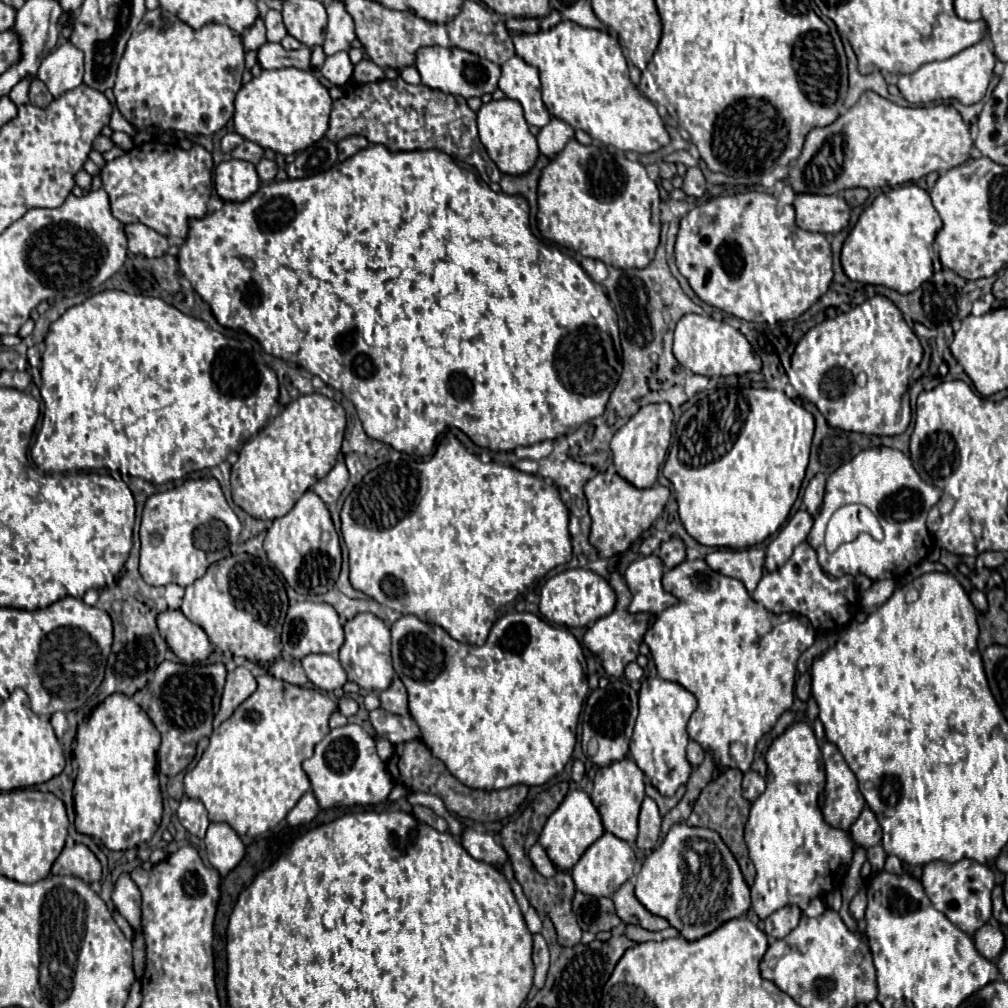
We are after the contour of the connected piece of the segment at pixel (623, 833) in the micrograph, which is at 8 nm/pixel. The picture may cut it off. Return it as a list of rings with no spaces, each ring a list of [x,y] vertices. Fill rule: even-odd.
[[[624,758],[600,768],[592,780],[590,798],[602,816],[604,830],[632,844],[638,834],[638,812],[644,800],[644,772],[640,772],[638,764],[630,758]]]

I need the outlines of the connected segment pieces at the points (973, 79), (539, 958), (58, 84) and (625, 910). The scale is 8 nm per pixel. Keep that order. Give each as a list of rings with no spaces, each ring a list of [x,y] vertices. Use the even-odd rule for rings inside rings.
[[[980,40],[972,48],[966,48],[948,60],[924,64],[916,72],[900,76],[898,78],[898,90],[910,104],[918,104],[918,106],[938,104],[938,102],[946,102],[952,98],[960,100],[962,104],[976,104],[986,94],[988,82],[992,78],[994,62],[996,62],[996,56],[994,56],[988,40]]]
[[[534,934],[534,966],[536,966],[536,976],[534,976],[534,984],[538,988],[544,986],[546,980],[546,972],[548,972],[548,962],[550,962],[550,954],[548,954],[548,944],[542,938],[542,934]]]
[[[64,42],[42,60],[36,76],[46,84],[48,92],[54,98],[60,98],[64,92],[74,90],[76,86],[82,84],[82,74],[84,74],[82,52],[70,42]]]
[[[630,880],[612,894],[612,902],[616,904],[616,914],[622,918],[624,924],[638,924],[646,930],[664,930],[670,926],[668,920],[654,916],[638,902],[638,898],[634,896],[634,884]]]

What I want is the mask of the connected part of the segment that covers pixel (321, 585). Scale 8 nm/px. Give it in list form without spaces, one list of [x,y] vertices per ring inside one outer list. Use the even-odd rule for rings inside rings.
[[[308,490],[286,516],[276,518],[264,538],[264,552],[298,594],[324,594],[332,590],[340,574],[342,556],[338,534],[322,498]]]

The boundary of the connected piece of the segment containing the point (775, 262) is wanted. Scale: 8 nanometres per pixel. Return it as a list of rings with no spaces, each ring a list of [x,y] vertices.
[[[766,192],[718,196],[690,210],[680,222],[674,258],[680,274],[702,302],[750,322],[760,322],[760,316],[776,322],[798,318],[828,290],[834,276],[832,250],[826,236],[800,230],[794,222],[794,208],[778,208],[778,200]]]

